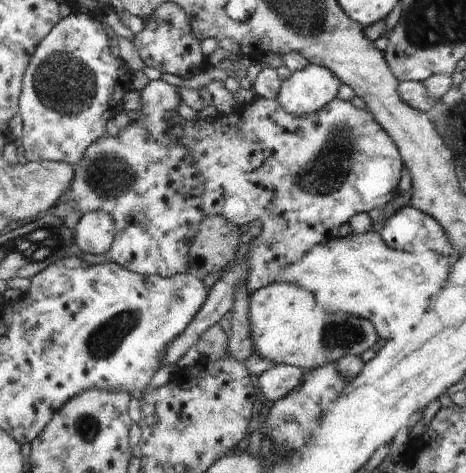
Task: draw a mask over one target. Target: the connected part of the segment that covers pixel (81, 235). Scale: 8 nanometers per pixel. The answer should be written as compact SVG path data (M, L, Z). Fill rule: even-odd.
M103 210L87 212L79 219L73 233L78 253L104 254L115 242L115 219Z

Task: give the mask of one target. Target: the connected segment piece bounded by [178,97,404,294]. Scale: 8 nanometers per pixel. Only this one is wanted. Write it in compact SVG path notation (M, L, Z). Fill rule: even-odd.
M338 97L331 100L326 107L320 108L320 111L314 112L314 114L306 114L306 116L292 116L292 114L284 112L284 108L280 108L277 99L261 98L252 100L248 104L237 105L231 114L220 113L210 119L183 120L181 125L184 132L182 132L182 136L178 140L186 148L186 152L190 152L190 156L192 156L192 160L194 160L194 164L196 164L196 168L198 168L202 180L204 180L203 210L205 217L224 216L229 222L231 221L238 226L252 222L252 220L260 220L262 222L260 235L254 237L246 247L246 264L250 268L248 268L248 280L245 285L246 290L250 294L272 283L273 280L278 278L278 272L284 266L298 262L298 260L302 259L302 256L307 255L318 244L324 244L330 242L332 238L338 238L338 228L344 222L348 222L348 220L360 213L368 213L372 208L382 209L382 206L388 204L388 200L394 194L397 194L400 170L404 168L403 158L400 158L400 154L398 154L399 147L392 140L391 136L384 132L383 126L379 124L379 121L375 119L373 114L366 109L354 106L350 101L345 101Z

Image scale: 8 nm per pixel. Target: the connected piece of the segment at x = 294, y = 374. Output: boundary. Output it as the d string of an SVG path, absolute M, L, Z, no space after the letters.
M277 364L265 370L259 377L260 391L265 402L271 403L284 398L290 390L294 390L302 382L301 368Z

